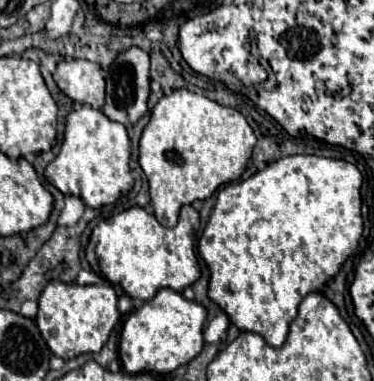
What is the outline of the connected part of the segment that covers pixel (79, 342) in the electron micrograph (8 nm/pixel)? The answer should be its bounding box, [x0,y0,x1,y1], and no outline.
[36,282,120,360]

